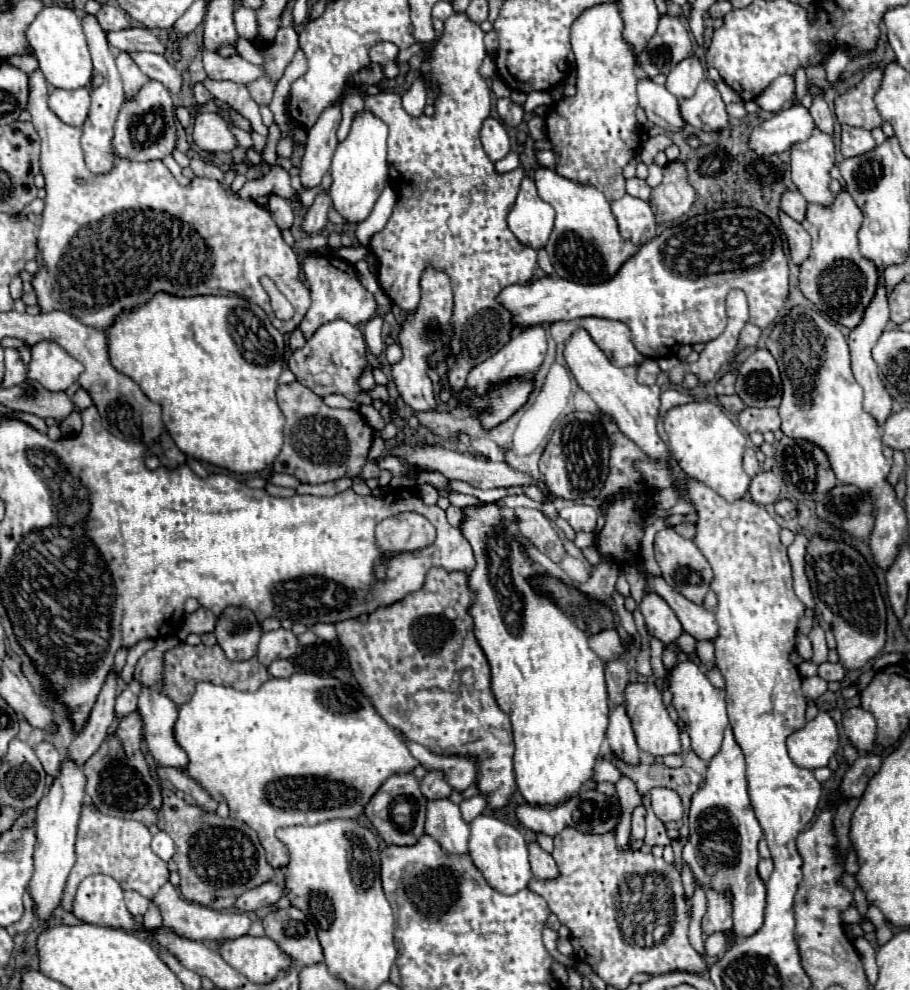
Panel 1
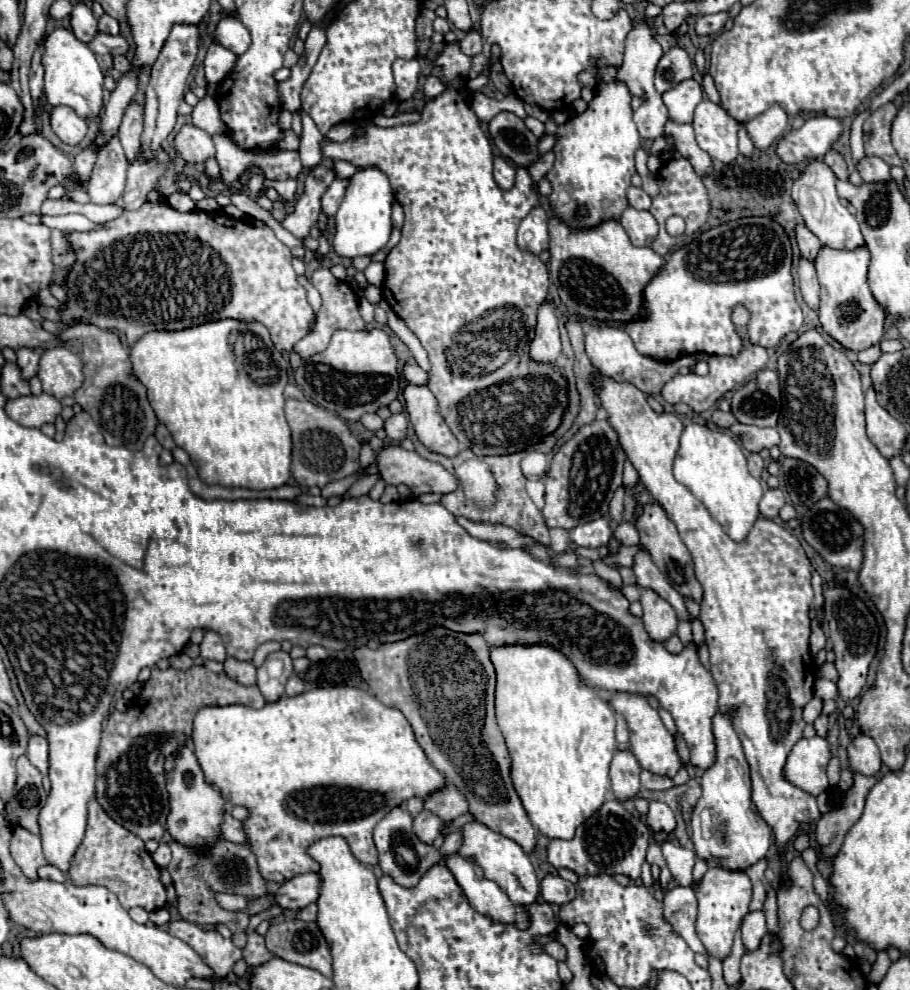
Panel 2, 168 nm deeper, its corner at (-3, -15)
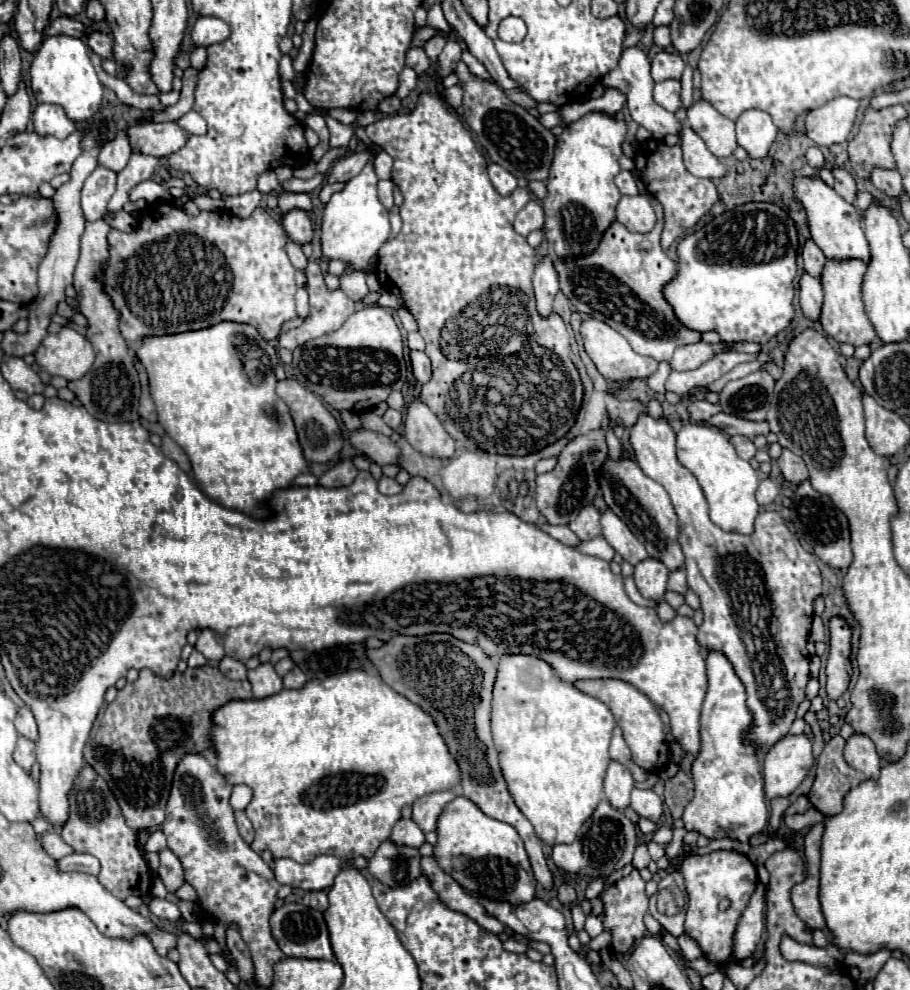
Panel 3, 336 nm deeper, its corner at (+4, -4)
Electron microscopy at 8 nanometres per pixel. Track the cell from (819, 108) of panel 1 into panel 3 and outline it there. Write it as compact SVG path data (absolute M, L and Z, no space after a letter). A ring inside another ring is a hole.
M834 167L834 169L832 169L832 175L834 175L834 179L836 179L834 189L838 191L838 195L842 195L848 203L852 203L854 193L856 193L856 183L854 183L852 175L850 175L846 169L840 169L840 167Z

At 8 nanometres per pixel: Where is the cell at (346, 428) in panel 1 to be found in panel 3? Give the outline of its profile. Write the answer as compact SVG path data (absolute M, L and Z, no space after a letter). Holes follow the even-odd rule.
M294 379L278 381L276 393L288 405L288 409L292 413L292 419L294 419L294 425L296 425L296 431L298 431L298 441L300 441L300 447L302 447L306 461L308 463L332 461L342 449L342 431L338 427L338 421L334 419L334 415L320 401L320 397L316 397L310 389L306 389L304 385L300 385Z

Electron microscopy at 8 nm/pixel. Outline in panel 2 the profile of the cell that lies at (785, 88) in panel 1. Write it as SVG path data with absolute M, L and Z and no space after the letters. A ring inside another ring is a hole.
M771 106L767 112L759 114L757 118L745 122L745 130L753 140L753 146L757 150L767 150L771 144L775 144L787 130L789 118L779 106Z

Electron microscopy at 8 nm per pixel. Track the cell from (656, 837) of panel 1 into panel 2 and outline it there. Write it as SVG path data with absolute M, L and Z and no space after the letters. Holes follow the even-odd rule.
M655 840L649 844L647 862L649 862L649 864L657 864L659 868L663 868L663 866L665 866L665 858L663 858L663 854L661 854L661 844L659 844L659 842L655 842Z

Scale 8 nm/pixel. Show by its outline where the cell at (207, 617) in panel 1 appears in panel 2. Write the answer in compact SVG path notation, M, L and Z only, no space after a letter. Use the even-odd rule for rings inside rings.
M205 632L205 638L201 642L201 658L203 660L217 660L217 662L225 662L227 652L223 646L223 640L219 634L215 632Z

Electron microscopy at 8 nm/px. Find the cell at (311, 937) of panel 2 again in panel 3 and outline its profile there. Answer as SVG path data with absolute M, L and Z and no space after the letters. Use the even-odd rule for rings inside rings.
M286 903L272 913L270 929L272 929L272 937L276 939L278 947L286 957L334 959L334 955L330 955L330 939L328 939L328 929L322 911L304 907L302 903Z

